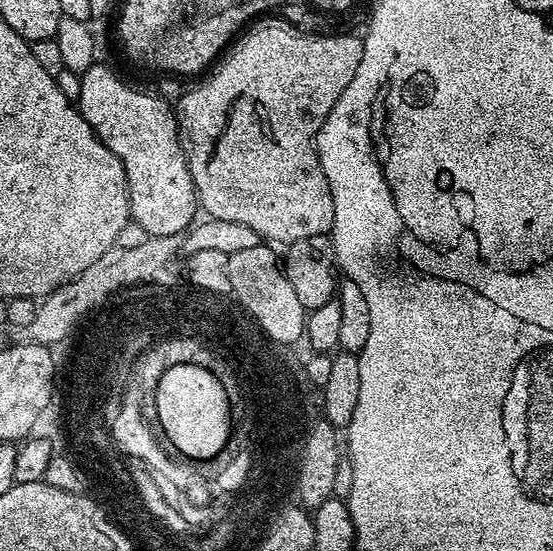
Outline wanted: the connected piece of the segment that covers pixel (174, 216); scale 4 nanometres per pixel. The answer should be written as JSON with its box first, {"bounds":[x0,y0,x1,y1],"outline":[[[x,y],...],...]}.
{"bounds":[78,61,198,237],"outline":[[[97,61],[80,75],[78,106],[82,117],[86,117],[90,129],[94,129],[106,149],[122,161],[128,182],[131,222],[142,225],[149,236],[176,237],[187,232],[197,218],[198,200],[180,147],[173,104],[127,87],[103,61]]]}

